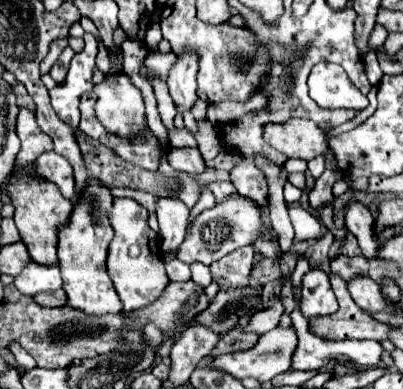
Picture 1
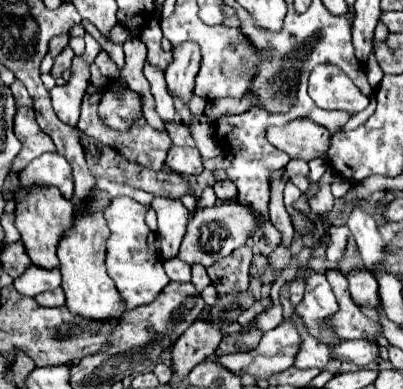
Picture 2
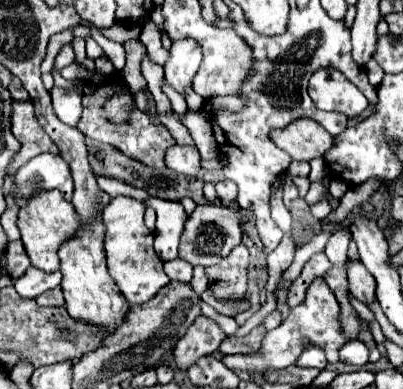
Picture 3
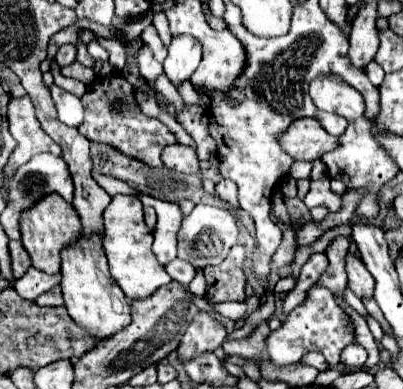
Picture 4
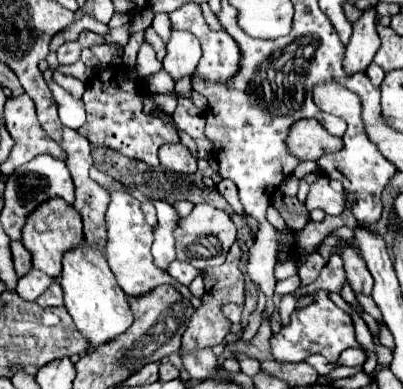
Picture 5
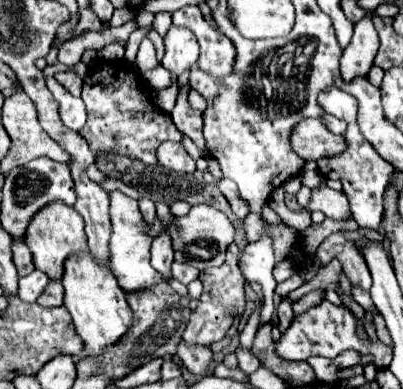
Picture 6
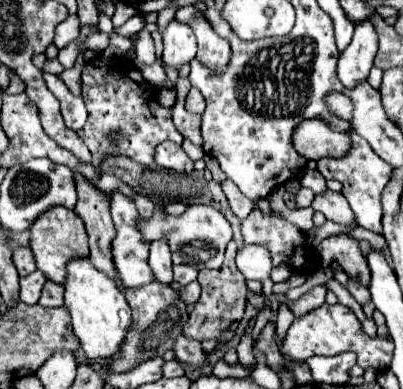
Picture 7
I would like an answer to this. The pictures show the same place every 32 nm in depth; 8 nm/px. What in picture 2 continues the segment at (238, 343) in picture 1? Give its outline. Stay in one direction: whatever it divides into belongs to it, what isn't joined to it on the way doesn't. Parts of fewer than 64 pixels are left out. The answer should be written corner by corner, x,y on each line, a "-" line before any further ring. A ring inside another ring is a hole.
254,328
248,334
226,334
216,350
218,356
222,354
234,354
234,352
250,352
252,348
256,348
258,340
262,338
262,330

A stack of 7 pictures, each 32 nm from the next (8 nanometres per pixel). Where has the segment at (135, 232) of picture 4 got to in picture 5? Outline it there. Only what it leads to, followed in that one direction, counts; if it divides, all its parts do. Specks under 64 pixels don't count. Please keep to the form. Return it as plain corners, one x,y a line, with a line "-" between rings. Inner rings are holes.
113,192
110,194
110,206
108,206
108,242
106,242
106,258
110,264
112,274
118,280
118,286
128,296
142,296
150,290
154,290
160,284
171,284
188,300
192,300
192,294
188,287
177,282
170,274
158,270
152,262
150,246
152,246
152,226
146,224
144,214
140,210
140,202
125,192

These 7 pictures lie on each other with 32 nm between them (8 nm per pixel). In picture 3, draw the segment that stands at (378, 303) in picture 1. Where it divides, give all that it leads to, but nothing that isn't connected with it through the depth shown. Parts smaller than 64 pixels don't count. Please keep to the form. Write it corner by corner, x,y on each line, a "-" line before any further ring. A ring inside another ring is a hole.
348,260
348,282
350,282
350,292
364,304
376,300
376,280
372,274
360,264
358,260

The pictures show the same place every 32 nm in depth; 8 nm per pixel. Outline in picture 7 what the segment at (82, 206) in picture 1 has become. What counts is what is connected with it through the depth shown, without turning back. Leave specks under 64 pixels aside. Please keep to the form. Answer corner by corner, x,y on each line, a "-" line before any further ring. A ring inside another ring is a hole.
76,258
68,264
68,278
64,288
64,306
72,314
72,330
80,340
80,350
84,352
84,356
88,360
114,358
114,354
120,352
120,346
132,324
132,312
124,298
124,292
120,292
106,274
98,272
92,266
90,258

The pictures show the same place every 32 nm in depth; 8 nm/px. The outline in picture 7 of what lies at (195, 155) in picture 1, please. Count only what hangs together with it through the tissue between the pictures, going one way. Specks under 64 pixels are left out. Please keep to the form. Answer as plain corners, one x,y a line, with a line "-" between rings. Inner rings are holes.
168,140
156,146
154,162
158,166
174,170
174,172
186,172
188,174
194,170
194,162
188,158
188,154
182,150
182,146
168,142

